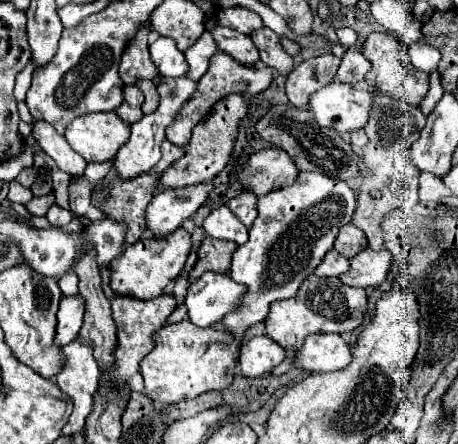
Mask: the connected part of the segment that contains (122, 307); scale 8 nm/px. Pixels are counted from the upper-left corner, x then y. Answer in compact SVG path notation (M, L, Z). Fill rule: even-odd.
M114 295L112 301L112 317L118 325L118 347L116 347L116 365L112 371L106 371L104 377L100 379L100 385L112 385L114 381L126 381L132 377L132 373L138 371L140 361L152 351L154 347L154 339L152 333L156 333L158 329L164 327L166 319L170 317L170 313L176 309L176 297L172 295L160 295L148 301L140 301L128 295Z

